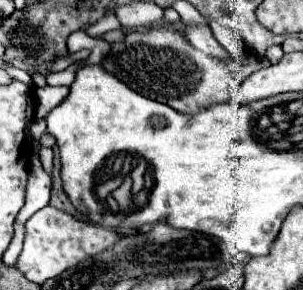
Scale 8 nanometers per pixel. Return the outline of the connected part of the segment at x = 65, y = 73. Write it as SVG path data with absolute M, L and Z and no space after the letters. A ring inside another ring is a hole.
M77 61L61 72L52 73L45 77L49 86L70 86L75 79L75 73L82 68Z

